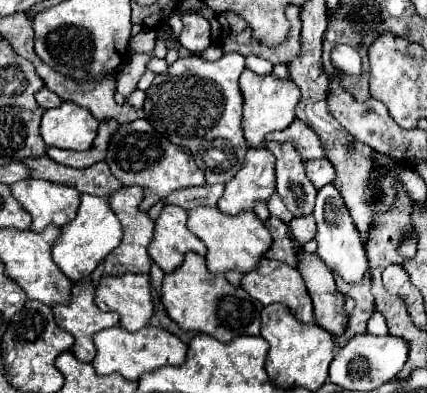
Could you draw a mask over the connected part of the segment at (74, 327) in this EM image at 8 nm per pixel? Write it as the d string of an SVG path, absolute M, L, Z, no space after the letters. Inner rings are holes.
M79 280L73 286L73 298L69 306L55 306L53 308L55 322L73 334L73 354L81 362L93 362L95 358L95 344L93 336L111 326L119 326L119 314L115 312L101 312L95 304L95 286L89 280Z

